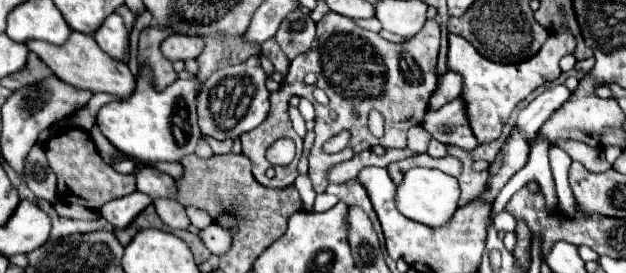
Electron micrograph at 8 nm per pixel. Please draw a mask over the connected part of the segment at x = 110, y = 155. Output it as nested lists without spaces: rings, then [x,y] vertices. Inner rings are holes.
[[[94,124],[92,126],[92,130],[90,130],[90,136],[92,136],[92,140],[94,140],[94,144],[96,144],[96,150],[98,150],[98,154],[104,158],[104,162],[112,162],[112,160],[116,160],[116,158],[120,158],[122,154],[118,152],[118,150],[114,150],[112,148],[112,144],[100,134],[100,130],[98,130],[98,126]]]

